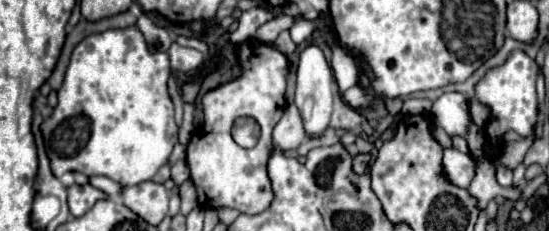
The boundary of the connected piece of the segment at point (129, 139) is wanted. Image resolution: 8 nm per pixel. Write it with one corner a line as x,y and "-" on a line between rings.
137,26
115,28
115,30
105,30
105,32
99,32
99,34
85,36
75,46
75,50
71,54
71,62
69,62
69,68
67,68
63,86
57,92
59,102
57,102
53,114
49,118
45,118
43,124
41,124
41,134
43,134
43,142
45,142
45,152
47,152
47,158
49,158
49,164
51,164
51,172
57,178
61,174
65,174
65,172
83,172
87,176
107,176
107,178
119,182
123,188
125,186
135,186
135,184
145,182
145,180
151,180
155,176
155,172
163,164
167,164
167,160
169,160
169,156
173,152
173,146
177,144
177,124
175,124
175,118
173,118
175,110
173,110
173,102
171,102
169,92
167,92
169,74
171,74
169,54
167,52
151,52
145,38
141,38
141,30
137,30

